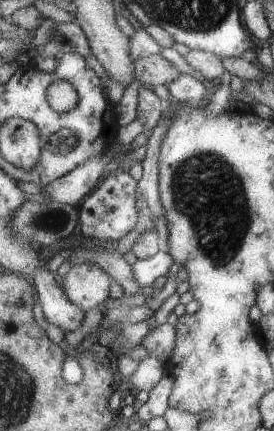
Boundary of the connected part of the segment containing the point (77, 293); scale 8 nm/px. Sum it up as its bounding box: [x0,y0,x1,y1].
[61,263,111,313]

